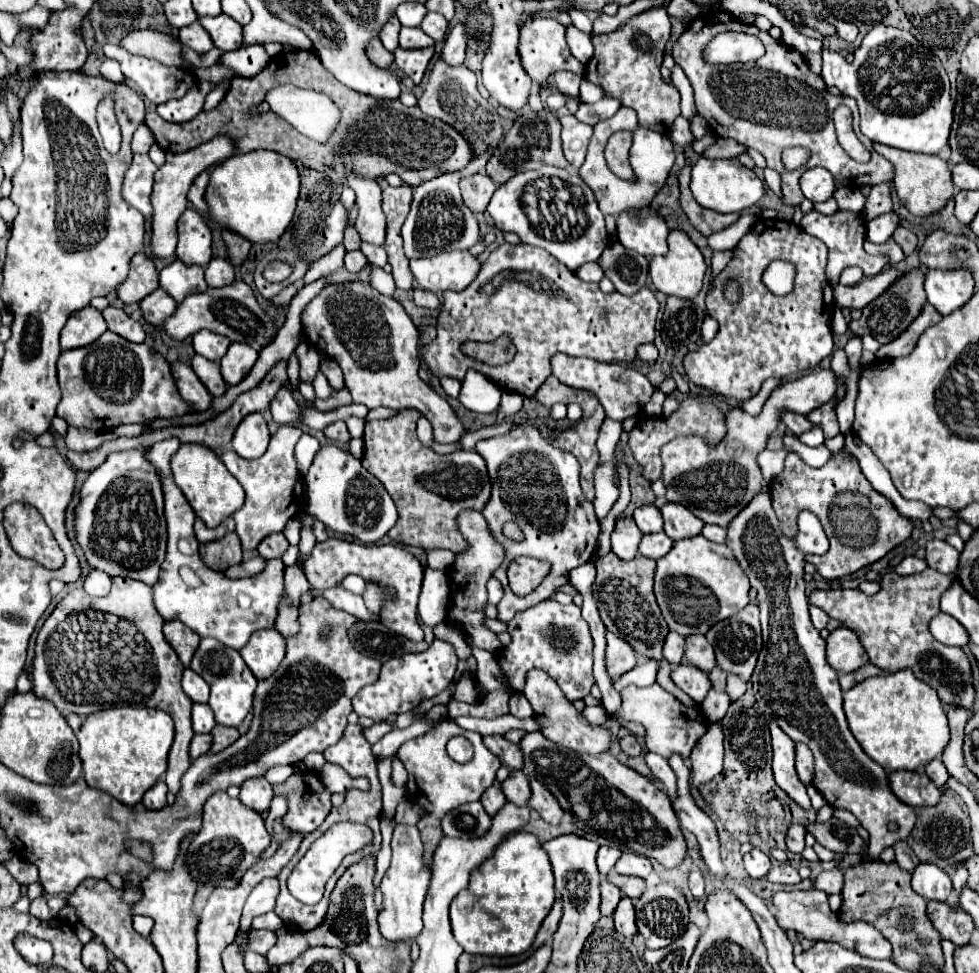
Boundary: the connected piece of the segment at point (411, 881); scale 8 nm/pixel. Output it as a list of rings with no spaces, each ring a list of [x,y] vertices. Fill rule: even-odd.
[[[397,825],[391,839],[391,849],[393,849],[391,867],[387,869],[381,881],[385,909],[379,913],[379,931],[389,941],[413,941],[417,933],[421,933],[423,929],[421,911],[431,881],[431,869],[423,863],[423,841],[419,829],[409,825]]]

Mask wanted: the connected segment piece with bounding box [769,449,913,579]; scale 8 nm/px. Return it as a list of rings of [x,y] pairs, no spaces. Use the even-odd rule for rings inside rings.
[[[843,449],[831,453],[831,459],[819,469],[809,467],[799,455],[789,453],[787,459],[785,459],[783,473],[777,479],[771,481],[769,489],[773,493],[773,509],[775,509],[777,517],[779,517],[781,527],[785,529],[785,533],[793,533],[795,531],[793,525],[795,525],[795,519],[797,519],[799,511],[809,509],[809,511],[813,511],[819,517],[819,521],[821,521],[821,525],[823,525],[823,529],[825,529],[825,533],[829,537],[831,547],[829,547],[829,551],[825,555],[809,555],[807,563],[813,563],[823,579],[839,579],[839,577],[851,575],[851,573],[855,573],[855,571],[879,561],[891,549],[895,549],[905,539],[909,539],[911,533],[913,533],[913,521],[903,517],[903,515],[899,515],[895,505],[885,495],[877,493],[871,487],[871,483],[865,479],[865,475],[861,471],[857,459],[853,455],[849,455],[847,451],[843,451]]]

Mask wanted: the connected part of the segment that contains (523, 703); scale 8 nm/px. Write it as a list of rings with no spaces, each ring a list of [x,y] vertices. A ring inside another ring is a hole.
[[[513,693],[511,695],[509,709],[511,709],[509,713],[513,717],[517,717],[517,719],[529,719],[529,717],[533,717],[533,709],[531,709],[531,705],[529,705],[529,701],[527,701],[527,697],[523,693]]]

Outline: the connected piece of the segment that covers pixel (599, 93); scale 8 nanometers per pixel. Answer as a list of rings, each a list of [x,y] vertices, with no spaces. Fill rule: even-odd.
[[[581,79],[581,91],[579,91],[579,95],[581,95],[581,101],[583,103],[595,103],[595,101],[599,101],[599,99],[603,99],[605,95],[603,95],[605,91],[599,87],[599,85],[595,85],[595,83],[591,83],[589,79]]]

